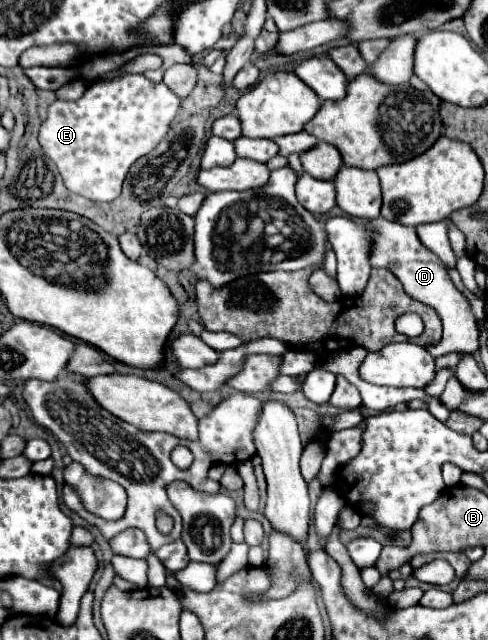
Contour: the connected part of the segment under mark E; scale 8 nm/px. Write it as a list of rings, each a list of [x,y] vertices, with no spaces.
[[[142,74],[92,82],[80,100],[57,100],[50,105],[38,142],[60,170],[70,192],[94,202],[112,202],[120,196],[130,166],[168,134],[168,126],[172,126],[182,103],[163,82],[152,82]]]

